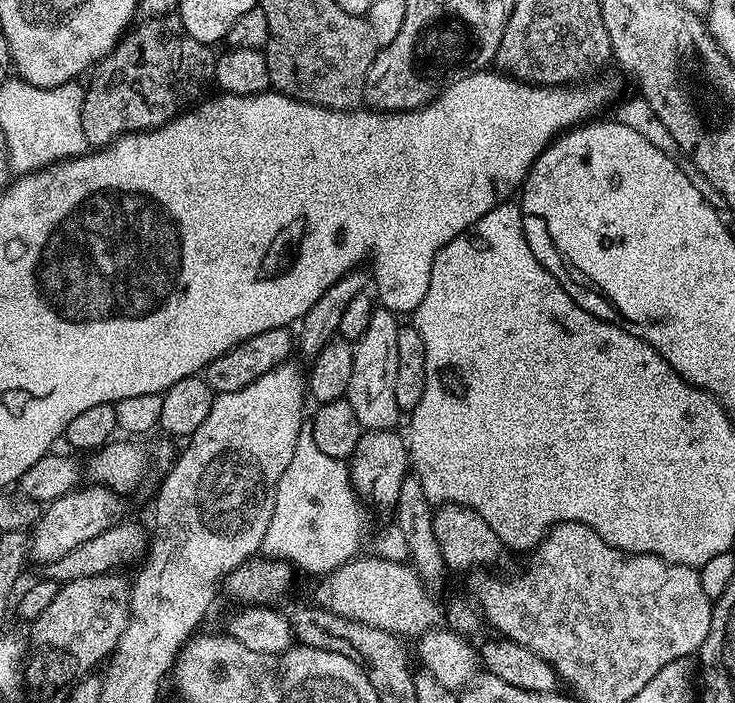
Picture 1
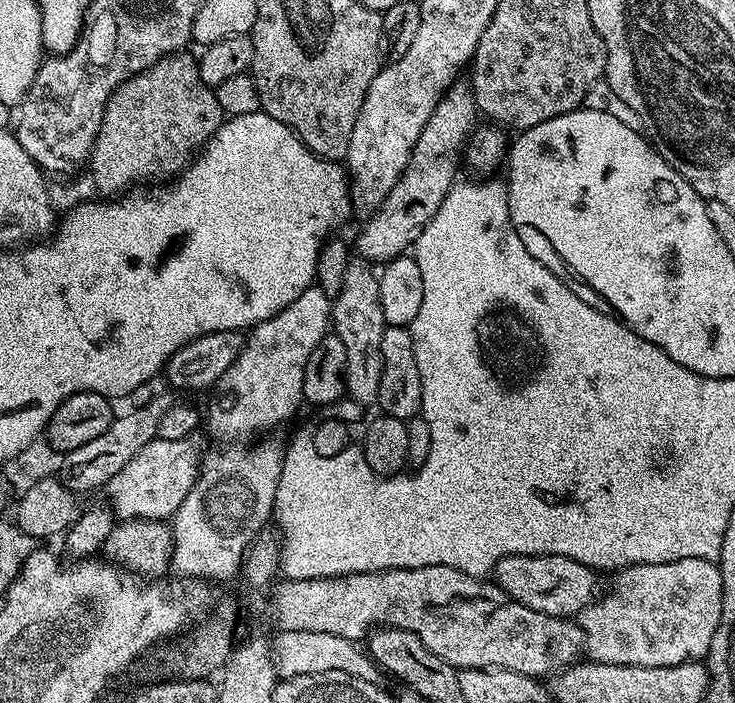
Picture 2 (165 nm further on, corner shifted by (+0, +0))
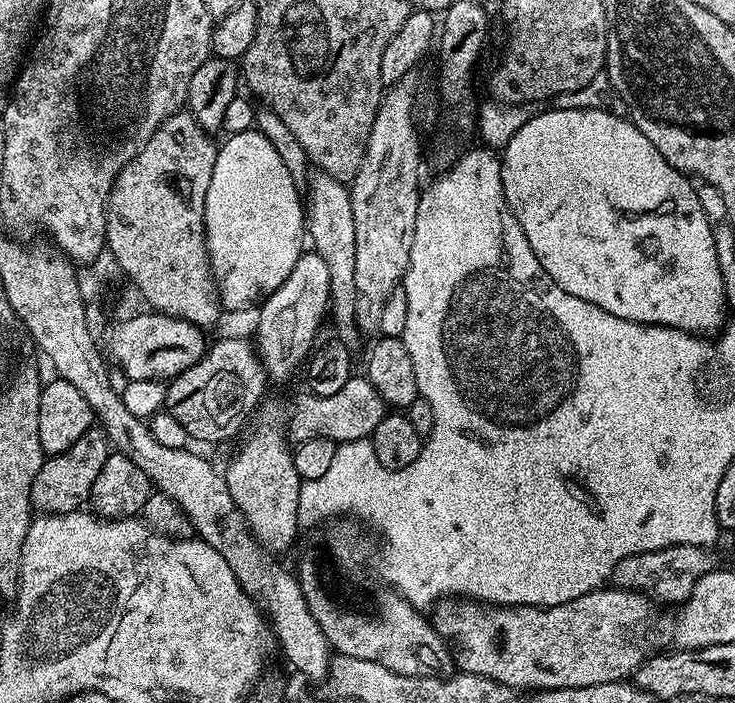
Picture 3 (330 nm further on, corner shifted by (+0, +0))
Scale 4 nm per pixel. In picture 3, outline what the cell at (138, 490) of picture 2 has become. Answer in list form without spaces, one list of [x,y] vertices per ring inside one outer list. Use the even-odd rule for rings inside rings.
[[[353,374],[346,386],[329,396],[303,395],[297,398],[296,405],[292,408],[288,428],[286,420],[286,435],[293,445],[310,442],[310,438],[326,438],[338,446],[355,440],[364,442],[371,437],[378,422],[382,422],[386,414],[384,399],[364,374]]]

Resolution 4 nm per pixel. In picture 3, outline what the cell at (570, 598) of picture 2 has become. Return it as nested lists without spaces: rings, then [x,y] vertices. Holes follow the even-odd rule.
[[[689,544],[666,546],[662,550],[650,550],[642,554],[630,554],[618,562],[612,572],[611,583],[623,592],[641,592],[657,605],[679,606],[690,596],[698,578],[707,572],[717,571],[716,556],[711,547],[699,548]]]

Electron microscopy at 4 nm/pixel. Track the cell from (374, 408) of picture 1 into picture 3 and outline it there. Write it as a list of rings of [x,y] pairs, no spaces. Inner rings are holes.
[[[316,170],[308,177],[306,193],[306,236],[311,247],[326,262],[330,270],[330,320],[336,323],[335,335],[343,344],[355,345],[355,340],[362,336],[356,326],[356,287],[354,286],[354,210],[350,206],[349,185],[330,178],[330,174]]]

